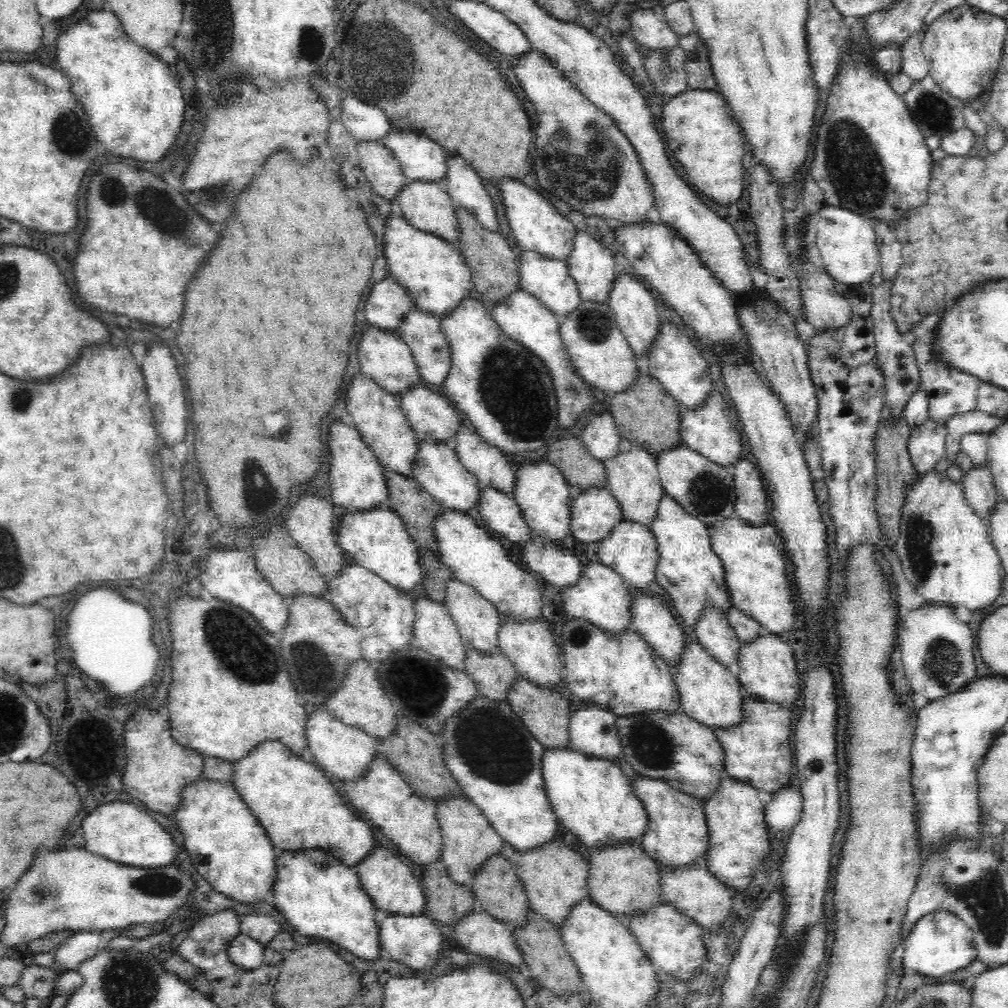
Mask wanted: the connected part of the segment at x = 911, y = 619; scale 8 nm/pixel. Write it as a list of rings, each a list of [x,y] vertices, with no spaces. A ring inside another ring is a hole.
[[[930,602],[923,603],[920,608],[910,611],[900,628],[900,650],[903,662],[903,669],[914,691],[916,707],[920,710],[934,700],[942,699],[960,692],[970,682],[976,680],[974,636],[966,623],[962,623],[956,617],[954,608],[939,606]]]

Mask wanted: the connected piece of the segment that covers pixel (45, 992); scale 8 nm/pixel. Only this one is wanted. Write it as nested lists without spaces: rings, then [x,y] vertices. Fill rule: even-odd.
[[[30,965],[24,968],[18,985],[26,998],[44,1000],[54,996],[58,974],[54,968]]]

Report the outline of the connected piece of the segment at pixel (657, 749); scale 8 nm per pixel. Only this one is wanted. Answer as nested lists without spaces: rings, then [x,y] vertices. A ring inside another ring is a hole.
[[[644,709],[642,712],[630,714],[630,716],[618,716],[615,719],[615,727],[618,733],[619,748],[621,748],[621,760],[636,774],[663,780],[667,785],[689,794],[690,796],[704,800],[716,787],[722,777],[728,776],[723,770],[723,750],[718,744],[713,729],[702,722],[693,720],[691,716],[676,709]]]

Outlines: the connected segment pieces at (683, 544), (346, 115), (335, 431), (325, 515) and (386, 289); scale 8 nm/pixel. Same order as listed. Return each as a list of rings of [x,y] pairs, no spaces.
[[[664,492],[658,502],[656,515],[648,525],[655,538],[658,553],[654,567],[655,582],[668,592],[670,602],[685,624],[693,628],[698,611],[706,605],[716,605],[727,614],[732,606],[724,585],[724,568],[711,549],[707,524],[694,518],[672,496]]]
[[[342,92],[340,112],[343,125],[356,140],[381,140],[391,124],[376,105],[359,100],[352,92]]]
[[[332,420],[326,426],[326,446],[330,452],[330,468],[328,482],[330,494],[336,506],[349,510],[389,508],[389,497],[383,468],[374,453],[361,440],[360,433],[340,420]]]
[[[302,494],[294,506],[288,510],[284,516],[284,526],[290,532],[291,538],[294,538],[298,548],[306,554],[312,562],[312,569],[318,572],[324,578],[336,576],[342,570],[342,562],[339,556],[344,551],[336,544],[334,533],[332,504],[310,494]]]
[[[390,275],[376,282],[368,298],[364,300],[364,312],[368,324],[388,331],[397,332],[401,316],[412,308],[415,306],[404,287]]]

